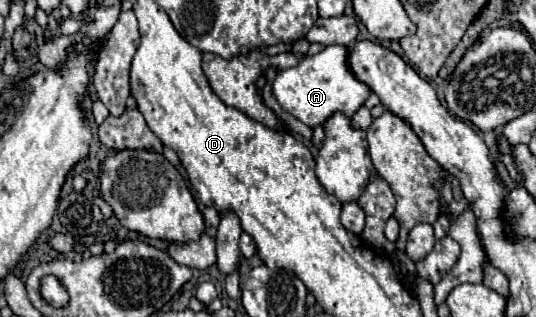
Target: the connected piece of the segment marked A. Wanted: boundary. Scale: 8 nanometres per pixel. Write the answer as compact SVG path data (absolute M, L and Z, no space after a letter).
M326 46L316 56L304 56L294 68L280 70L272 82L272 94L294 118L304 122L306 126L322 126L326 118L334 112L344 112L352 116L364 100L370 96L370 88L356 80L356 76L348 68L348 48L344 46Z

